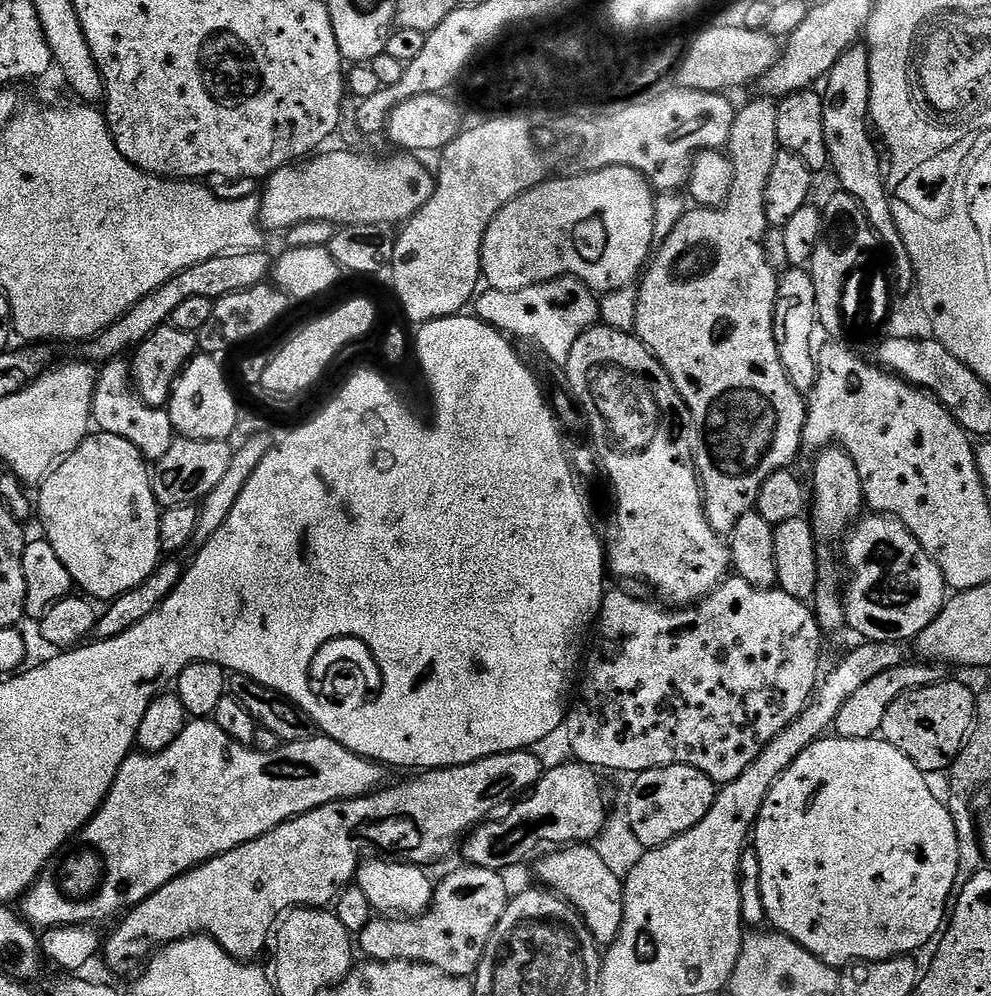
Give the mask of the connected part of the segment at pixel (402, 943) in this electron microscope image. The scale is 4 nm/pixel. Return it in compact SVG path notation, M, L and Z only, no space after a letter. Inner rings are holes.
M460 866L444 881L435 885L432 904L421 916L411 918L373 918L358 934L358 948L365 952L372 962L385 964L395 960L405 960L411 964L428 964L432 968L446 973L448 976L461 978L475 977L478 966L484 957L488 939L494 934L502 914L508 908L510 891L504 885L505 877L494 870Z

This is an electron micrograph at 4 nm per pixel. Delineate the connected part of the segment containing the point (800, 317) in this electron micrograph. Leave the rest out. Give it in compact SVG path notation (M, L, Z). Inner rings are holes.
M789 267L787 273L779 277L776 287L775 298L775 322L774 336L775 344L778 346L779 360L783 364L783 369L786 370L787 376L791 380L791 384L801 392L807 394L812 391L813 386L817 382L817 366L814 350L812 352L812 338L814 330L817 331L817 298L815 297L814 282L811 273L804 268Z

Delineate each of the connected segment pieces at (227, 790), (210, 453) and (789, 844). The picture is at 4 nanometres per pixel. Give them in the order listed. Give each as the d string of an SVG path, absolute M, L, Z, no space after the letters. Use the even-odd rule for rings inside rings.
M211 718L189 719L180 737L174 742L170 742L170 746L166 746L166 750L151 754L130 754L122 762L112 783L112 789L108 792L108 797L104 799L104 804L96 811L92 821L76 833L74 843L71 846L65 847L52 857L48 867L41 872L40 879L36 880L28 889L22 900L22 905L24 904L23 919L29 925L40 930L71 928L73 926L100 926L103 920L113 919L112 921L115 921L125 910L137 908L146 898L150 898L150 894L162 890L162 886L166 886L174 878L186 874L191 868L199 868L200 865L216 856L226 854L246 842L254 842L270 830L282 826L296 816L301 816L318 806L326 806L339 800L357 800L359 796L371 796L383 785L380 783L384 780L384 772L385 769L381 765L364 760L340 744L335 744L332 739L323 734L313 735L311 740L294 740L285 743L276 752L257 752L255 748L247 744L234 742L234 738L226 738L226 734L222 734L222 730L218 730L218 726Z
M177 439L163 458L155 461L150 472L156 503L164 508L187 508L203 501L204 496L210 494L210 490L214 490L226 475L234 451L230 445L228 440Z
M833 735L831 738L815 740L809 748L802 750L802 754L798 754L798 758L781 774L778 782L774 782L770 794L766 794L766 802L762 806L760 816L756 819L754 847L758 862L762 866L760 881L762 902L768 915L767 923L783 936L798 942L798 946L810 950L810 954L817 956L823 964L829 964L837 970L857 962L893 960L896 956L916 954L919 948L926 947L928 943L931 945L945 927L946 913L957 891L960 871L958 834L954 830L954 818L947 803L936 797L936 792L928 785L928 780L926 773L918 770L918 766L914 766L914 762L910 762L910 758L902 754L902 750L898 750L889 740L883 738L847 740Z

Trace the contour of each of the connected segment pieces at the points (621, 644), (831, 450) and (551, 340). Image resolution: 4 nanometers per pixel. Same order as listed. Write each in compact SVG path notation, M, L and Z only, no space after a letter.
M735 574L729 575L710 595L691 606L680 606L673 610L653 600L635 596L632 592L623 592L620 588L614 589L613 592L612 589L605 591L604 604L594 625L596 641L592 644L592 653L589 656L587 653L586 663L583 665L585 668L584 677L580 680L580 693L577 694L576 701L574 696L566 716L568 744L576 755L573 757L593 770L605 768L608 772L639 774L651 768L681 764L694 770L702 770L702 774L709 776L717 786L734 782L738 774L742 774L742 770L746 770L746 766L750 766L754 758L758 758L758 754L762 754L762 750L766 750L766 746L770 746L770 742L774 742L774 738L778 738L778 734L782 734L782 730L786 730L786 726L790 726L790 722L794 722L794 718L802 714L802 710L812 698L812 693L818 687L822 676L820 647L823 646L825 637L822 635L820 623L816 620L815 611L805 601L790 598L790 594L786 594L778 586L755 588Z
M835 446L822 448L819 449L817 456L820 457L817 458L816 465L812 468L812 488L810 484L812 531L817 541L836 539L839 541L861 519L862 513L865 511L862 478L858 478L854 458L850 458L850 454L846 454L844 448Z
M559 276L556 280L547 280L541 284L526 286L526 290L494 290L485 287L475 297L474 312L479 319L486 321L491 328L496 328L509 337L529 336L530 339L536 340L537 346L554 363L564 366L567 365L570 358L570 350L574 350L574 342L578 342L578 338L582 338L582 334L586 334L586 330L597 327L600 320L600 301L597 293L580 280L574 279L573 276Z

